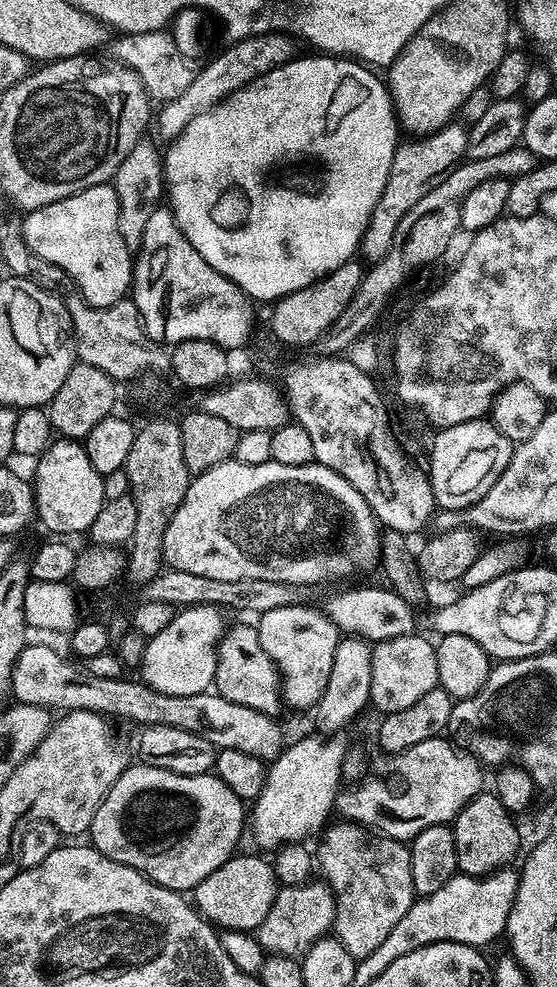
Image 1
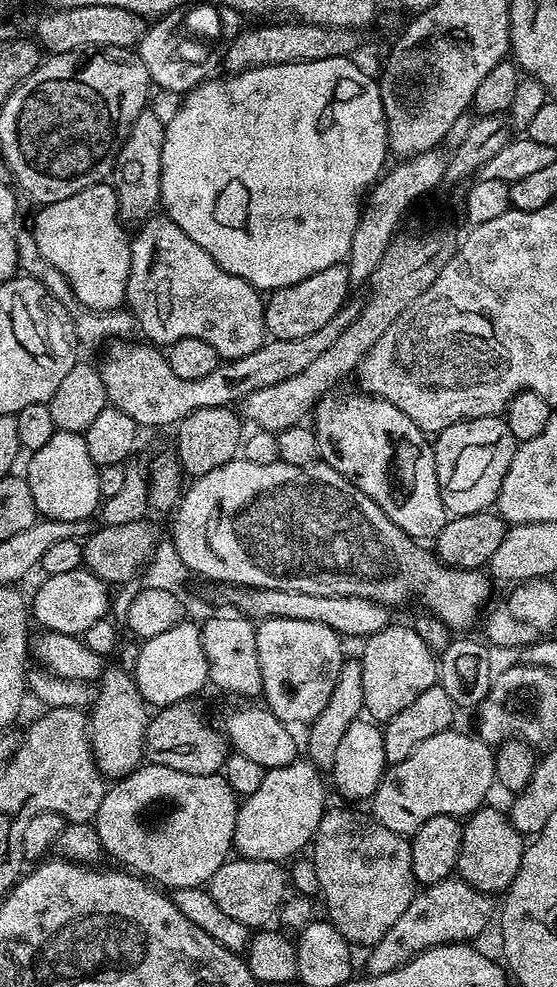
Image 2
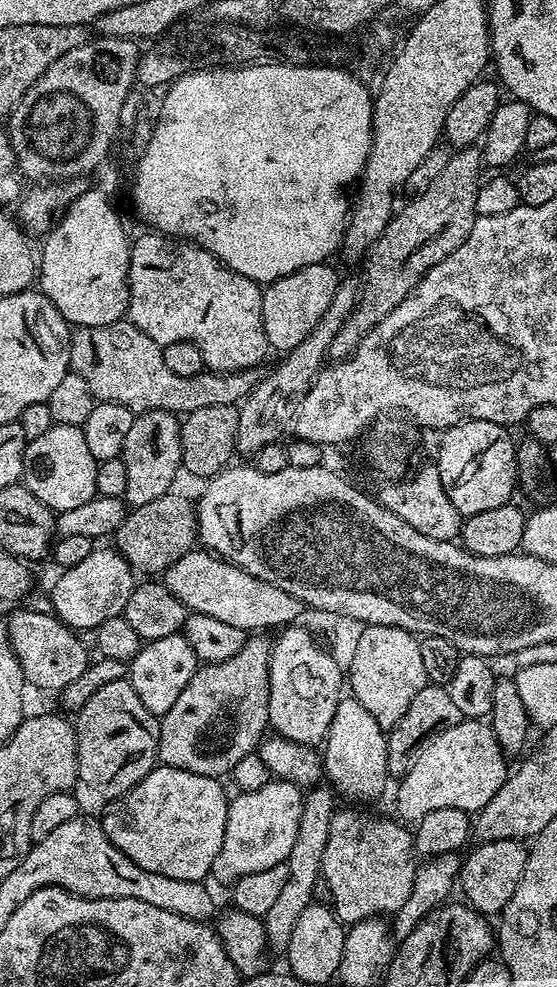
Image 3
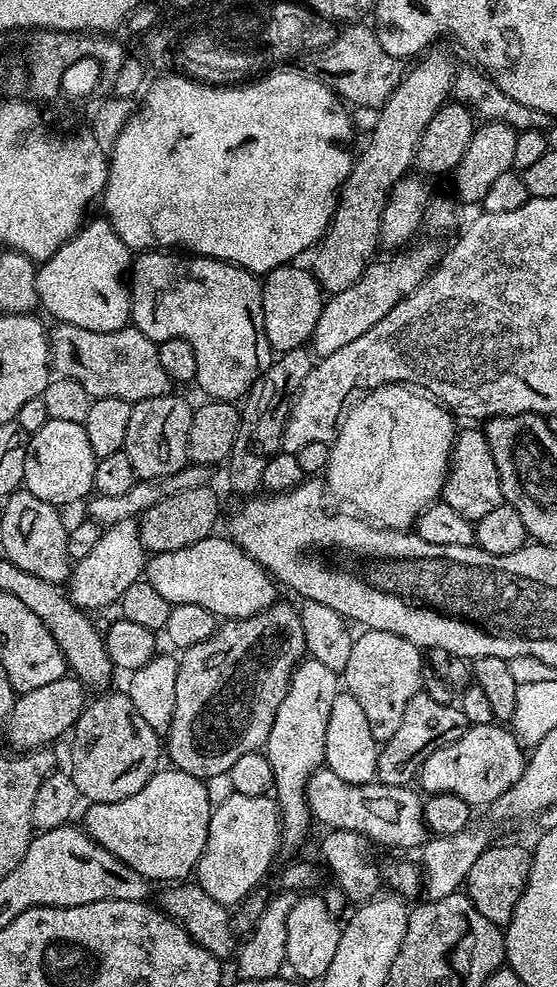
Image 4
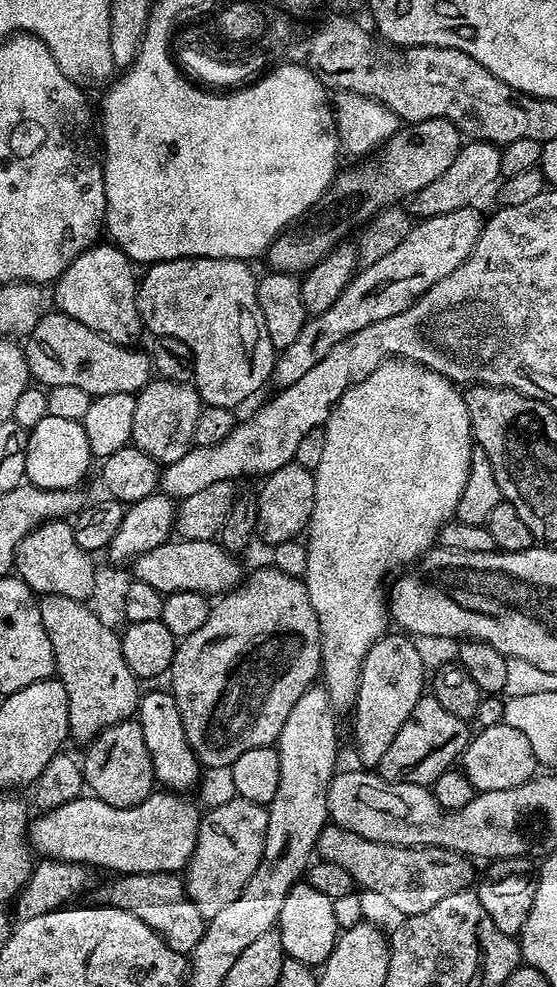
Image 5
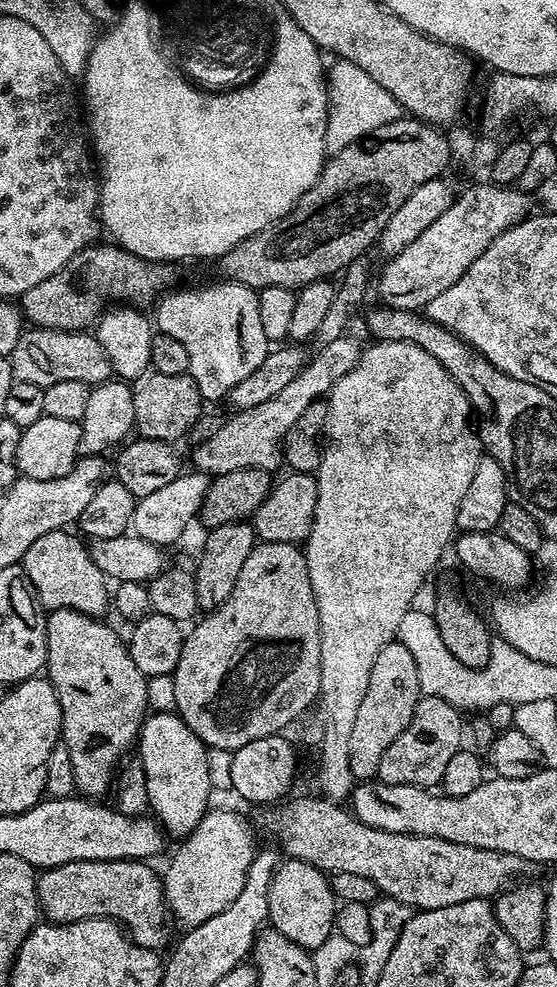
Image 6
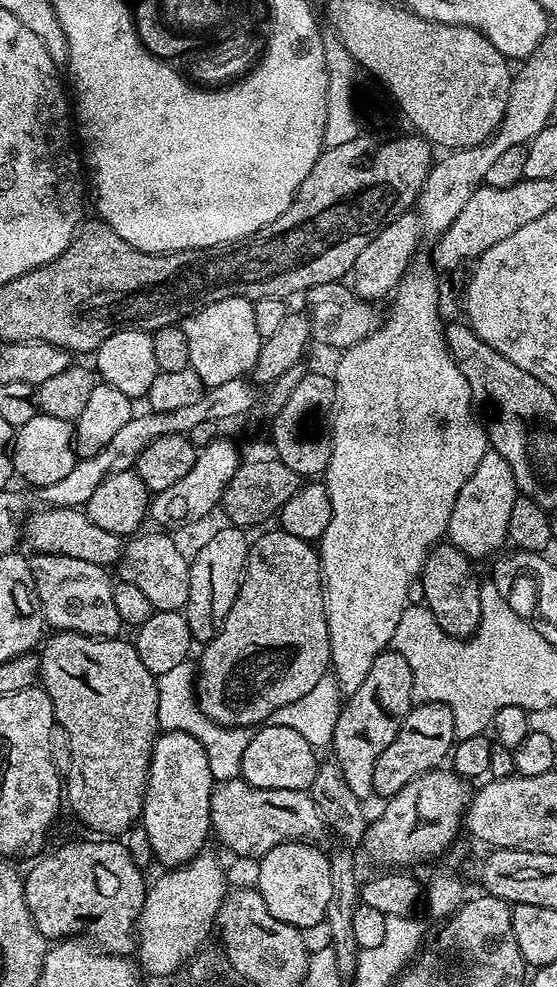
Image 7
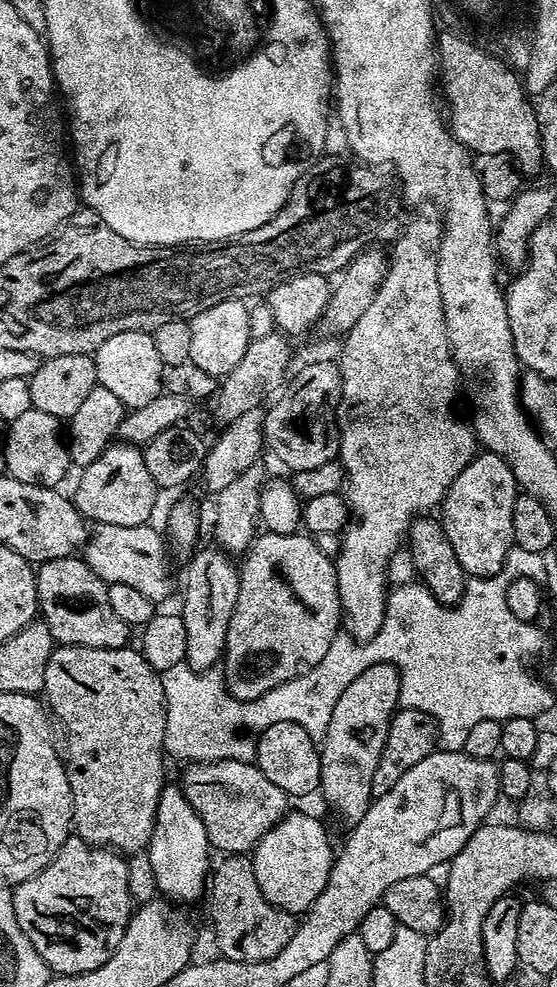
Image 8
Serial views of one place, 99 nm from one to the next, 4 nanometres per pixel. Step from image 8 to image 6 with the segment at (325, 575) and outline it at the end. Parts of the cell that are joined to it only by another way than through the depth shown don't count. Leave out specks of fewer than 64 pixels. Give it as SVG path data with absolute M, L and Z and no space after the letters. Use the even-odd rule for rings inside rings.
M286 542L256 543L250 550L249 556L246 557L246 563L242 565L242 570L238 570L238 582L234 582L234 590L230 590L230 598L226 598L226 602L222 602L207 614L201 615L192 626L192 632L190 628L190 631L184 637L178 666L171 674L172 685L174 686L174 702L176 703L174 711L177 716L183 718L186 726L190 726L190 730L194 730L194 734L198 734L200 741L207 744L209 749L217 748L233 753L237 752L242 746L246 746L246 742L254 742L257 738L281 735L287 724L294 723L311 704L313 707L317 703L320 694L320 667L322 666L318 606L314 598L314 590L310 586L310 570L306 566L306 558L297 545L287 544Z

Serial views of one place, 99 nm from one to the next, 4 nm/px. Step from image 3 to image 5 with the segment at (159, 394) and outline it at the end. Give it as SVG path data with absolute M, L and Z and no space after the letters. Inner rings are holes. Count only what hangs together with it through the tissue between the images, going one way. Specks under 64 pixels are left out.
M59 310L45 311L44 317L34 326L34 330L22 344L24 357L28 363L28 375L37 385L45 389L54 386L78 386L93 398L102 394L136 394L153 379L152 357L147 351L139 352L139 347L119 344L94 330L82 326L73 316Z

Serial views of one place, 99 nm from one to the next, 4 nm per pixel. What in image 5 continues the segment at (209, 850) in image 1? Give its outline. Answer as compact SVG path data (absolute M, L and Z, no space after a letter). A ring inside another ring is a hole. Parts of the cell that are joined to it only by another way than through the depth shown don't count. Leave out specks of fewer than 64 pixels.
M153 790L144 801L119 808L108 805L92 794L81 794L74 802L66 802L66 806L44 812L37 820L35 817L30 824L30 844L35 851L37 848L44 852L40 854L47 859L65 860L67 864L82 864L93 869L109 868L112 874L129 876L147 872L179 873L187 868L188 860L194 854L202 815L201 809L195 803L192 805L188 798L187 795L171 790Z

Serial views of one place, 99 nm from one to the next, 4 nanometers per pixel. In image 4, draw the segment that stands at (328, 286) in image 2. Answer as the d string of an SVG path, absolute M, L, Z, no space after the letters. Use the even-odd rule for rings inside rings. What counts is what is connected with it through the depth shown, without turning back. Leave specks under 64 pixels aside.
M299 263L283 264L274 270L263 273L260 285L262 298L262 326L266 330L266 342L273 353L289 352L295 348L305 347L314 334L314 326L318 326L318 318L324 309L326 293L316 280L316 275L307 267L299 268Z

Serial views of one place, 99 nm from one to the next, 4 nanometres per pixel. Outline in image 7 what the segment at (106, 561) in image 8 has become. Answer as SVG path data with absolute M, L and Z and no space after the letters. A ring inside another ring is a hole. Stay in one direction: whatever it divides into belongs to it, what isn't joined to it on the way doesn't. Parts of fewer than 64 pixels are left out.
M155 531L133 535L123 545L118 561L119 579L125 584L138 586L138 590L142 590L146 598L150 598L155 611L178 612L186 606L190 594L190 560L182 557L167 531Z

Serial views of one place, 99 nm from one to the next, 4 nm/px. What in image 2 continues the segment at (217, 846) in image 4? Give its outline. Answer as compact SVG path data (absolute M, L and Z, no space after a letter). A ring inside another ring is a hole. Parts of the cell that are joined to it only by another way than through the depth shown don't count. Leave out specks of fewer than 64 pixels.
M297 758L292 764L282 766L281 768L265 771L264 777L262 778L262 786L258 786L258 790L254 790L254 794L243 797L242 803L237 807L234 838L232 839L235 851L246 860L275 860L277 862L287 861L289 858L303 853L300 851L302 851L304 847L307 849L309 845L313 843L313 837L316 835L316 827L319 826L319 820L322 819L326 809L326 803L324 803L324 782L326 786L326 780L325 777L323 780L320 776L323 776L321 769L317 768L315 764L304 758Z

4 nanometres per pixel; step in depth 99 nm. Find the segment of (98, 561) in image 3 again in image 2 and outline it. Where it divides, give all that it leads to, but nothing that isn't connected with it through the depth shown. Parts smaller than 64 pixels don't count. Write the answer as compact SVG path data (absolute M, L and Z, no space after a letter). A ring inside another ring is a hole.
M86 568L69 573L47 576L30 598L30 612L40 628L49 632L81 637L94 623L105 619L110 612L110 588Z

